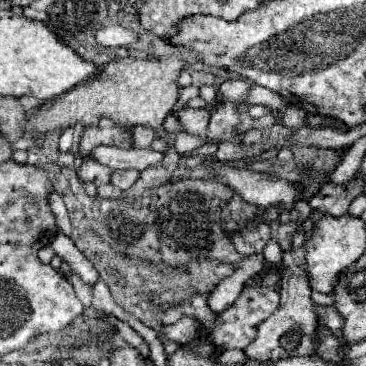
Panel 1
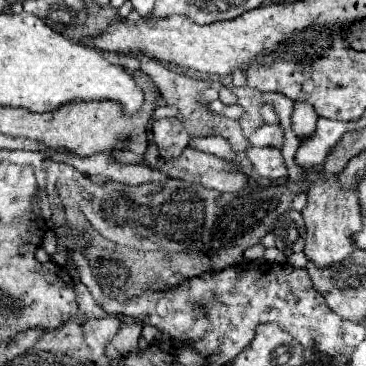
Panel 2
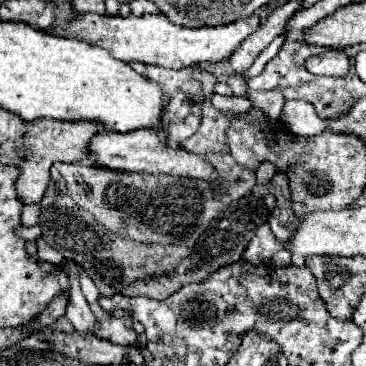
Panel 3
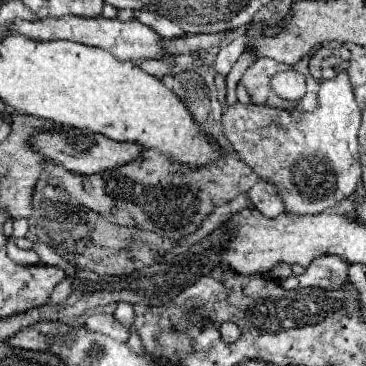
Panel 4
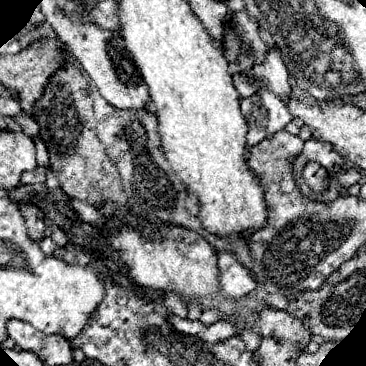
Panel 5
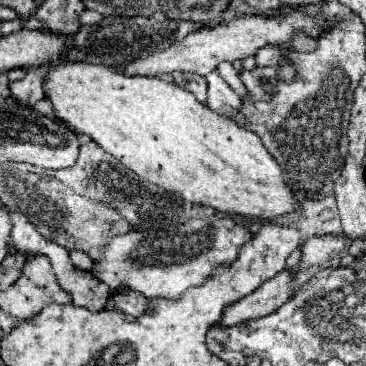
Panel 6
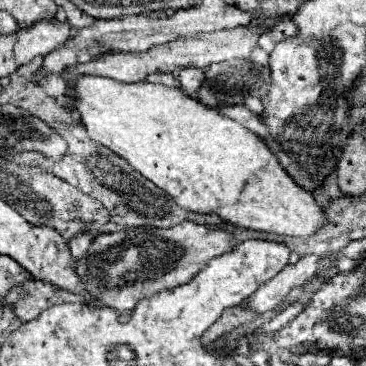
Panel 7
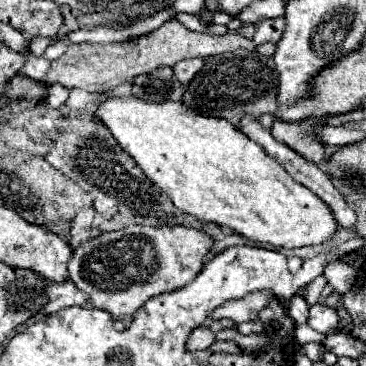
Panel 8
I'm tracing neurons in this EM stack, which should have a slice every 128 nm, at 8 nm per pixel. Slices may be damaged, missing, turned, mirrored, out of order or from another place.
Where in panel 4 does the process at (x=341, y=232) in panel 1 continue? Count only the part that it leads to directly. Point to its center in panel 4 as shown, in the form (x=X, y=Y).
(x=315, y=162)

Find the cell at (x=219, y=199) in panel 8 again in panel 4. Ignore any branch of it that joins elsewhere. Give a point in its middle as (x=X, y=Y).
(x=82, y=87)

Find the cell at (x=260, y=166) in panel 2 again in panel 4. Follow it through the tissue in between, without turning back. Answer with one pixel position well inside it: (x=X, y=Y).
(x=265, y=197)

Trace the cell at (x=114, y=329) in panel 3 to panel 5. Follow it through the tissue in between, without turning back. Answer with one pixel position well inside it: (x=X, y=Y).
(x=35, y=230)

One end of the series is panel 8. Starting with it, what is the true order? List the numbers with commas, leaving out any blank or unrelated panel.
8, 7, 6, 5, 4, 3, 2, 1

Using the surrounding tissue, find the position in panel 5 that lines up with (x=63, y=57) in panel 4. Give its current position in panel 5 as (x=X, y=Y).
(x=179, y=9)

